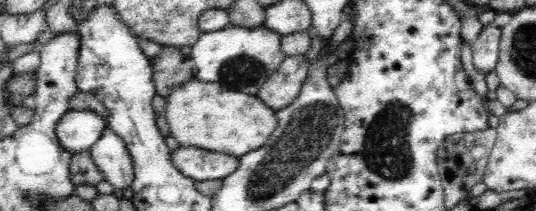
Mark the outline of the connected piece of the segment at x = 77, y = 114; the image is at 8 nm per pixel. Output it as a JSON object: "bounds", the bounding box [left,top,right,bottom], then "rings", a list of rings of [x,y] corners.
{"bounds":[56,109,107,154],"rings":[[[69,109],[56,126],[56,135],[61,146],[71,154],[90,150],[101,138],[107,119],[93,110]]]}

